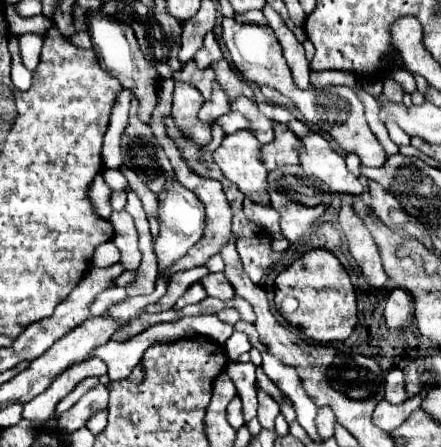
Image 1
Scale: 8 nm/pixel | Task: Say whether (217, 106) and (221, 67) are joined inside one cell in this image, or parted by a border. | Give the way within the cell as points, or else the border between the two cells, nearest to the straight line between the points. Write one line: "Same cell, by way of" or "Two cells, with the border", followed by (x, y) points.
Two cells, with the border (216, 81), (218, 82), (218, 85), (221, 86), (221, 88), (225, 91), (225, 94), (228, 96), (228, 99), (231, 100)

